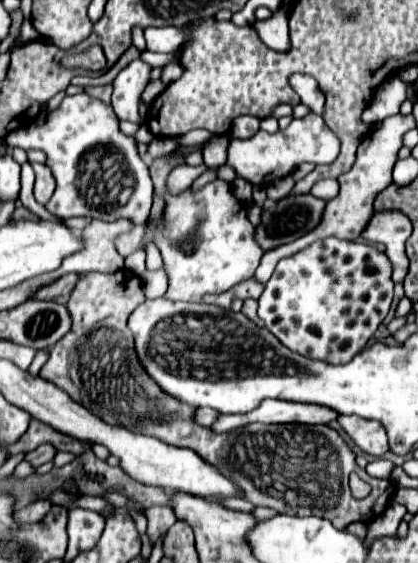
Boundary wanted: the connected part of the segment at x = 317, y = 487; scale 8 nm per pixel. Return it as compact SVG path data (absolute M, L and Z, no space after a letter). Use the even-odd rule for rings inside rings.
M125 269L115 271L111 275L103 273L87 273L83 279L79 279L77 287L73 289L73 295L67 303L67 309L71 313L71 329L55 343L51 349L49 361L41 367L39 375L57 387L61 387L75 403L87 405L89 411L103 411L103 421L111 425L119 425L125 429L131 429L141 435L157 437L167 445L175 447L189 447L193 449L203 461L213 465L219 473L227 475L239 489L243 491L243 499L253 503L255 507L269 507L275 509L281 515L297 515L297 517L323 517L331 521L335 529L345 529L353 521L373 521L385 511L385 497L393 497L395 483L389 479L375 479L367 475L367 471L355 467L355 455L349 449L349 445L343 441L343 437L327 427L327 425L297 425L297 423L285 423L285 425L263 425L263 423L251 423L247 427L229 431L229 433L215 433L211 427L203 427L195 423L195 407L171 397L165 393L143 369L137 351L133 335L127 327L129 313L145 301L145 295L141 291L141 281L127 273ZM349 469L357 469L359 477L373 487L371 495L365 499L353 499L349 489Z

